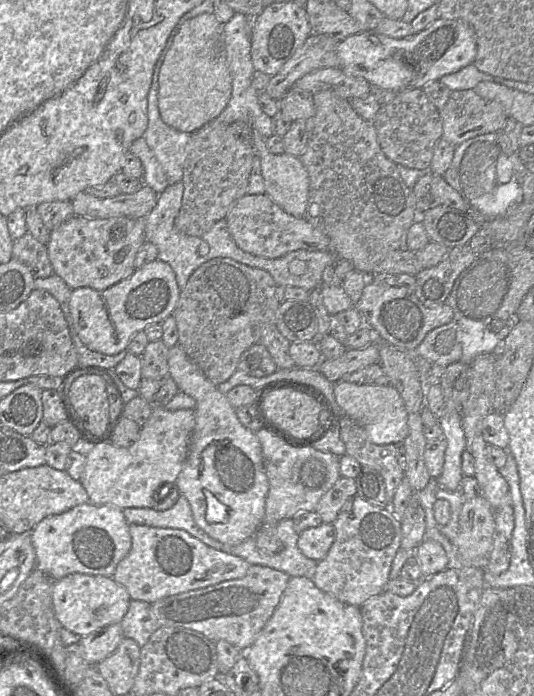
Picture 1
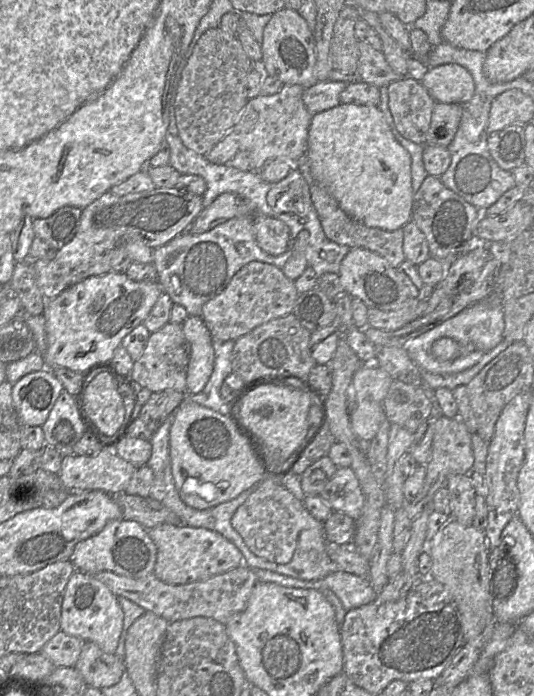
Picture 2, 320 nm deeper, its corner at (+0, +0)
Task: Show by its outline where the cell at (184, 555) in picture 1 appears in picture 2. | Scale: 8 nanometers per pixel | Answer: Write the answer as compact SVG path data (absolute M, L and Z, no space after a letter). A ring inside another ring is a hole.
M163 523L148 530L148 535L157 549L156 562L153 575L168 584L188 584L205 580L214 575L225 573L238 568L244 563L241 551L220 533L201 527L186 525L172 525Z

